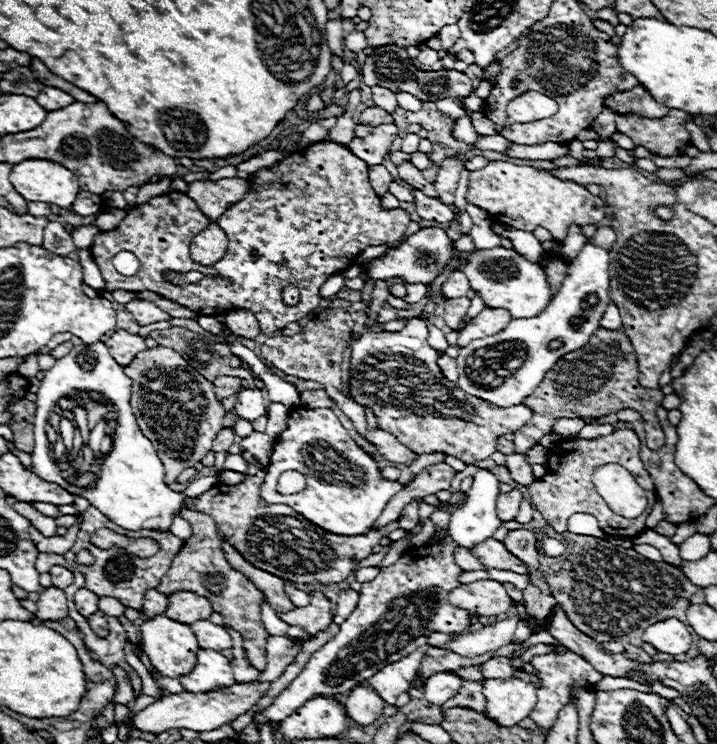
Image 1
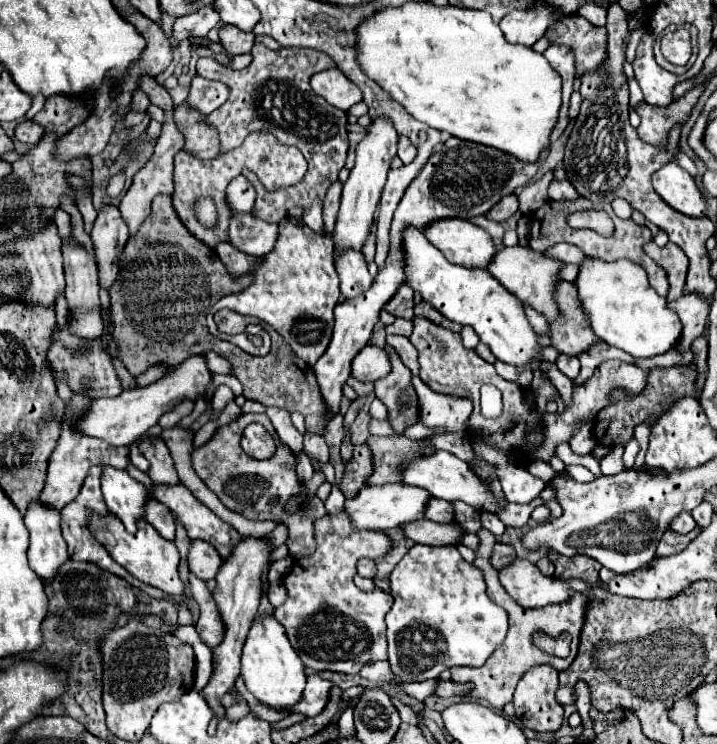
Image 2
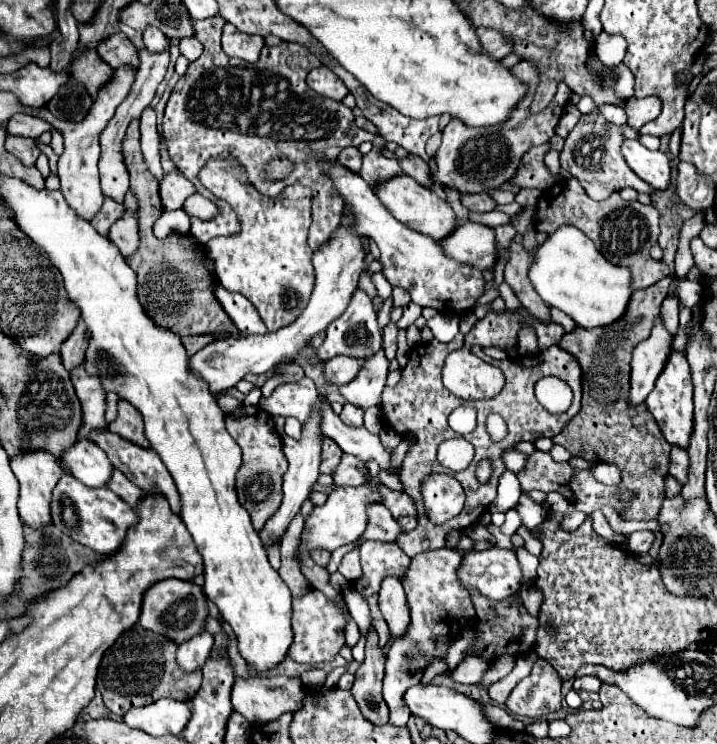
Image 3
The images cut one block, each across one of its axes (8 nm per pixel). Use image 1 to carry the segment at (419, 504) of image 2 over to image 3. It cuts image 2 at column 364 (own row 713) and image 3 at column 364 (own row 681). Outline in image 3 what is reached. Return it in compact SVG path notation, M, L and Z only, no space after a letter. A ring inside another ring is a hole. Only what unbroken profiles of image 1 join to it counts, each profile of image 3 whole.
M364 484L364 486L358 486L358 488L340 486L328 496L324 506L314 506L312 512L308 514L308 518L306 518L304 530L300 534L298 550L294 554L294 560L298 562L298 566L302 566L302 552L304 550L308 554L312 554L318 548L336 550L336 548L340 548L344 544L354 544L360 538L360 534L364 532L364 528L366 528L366 522L368 522L366 506L372 504L372 502L380 502L380 496L378 496L378 492L374 490L372 484Z

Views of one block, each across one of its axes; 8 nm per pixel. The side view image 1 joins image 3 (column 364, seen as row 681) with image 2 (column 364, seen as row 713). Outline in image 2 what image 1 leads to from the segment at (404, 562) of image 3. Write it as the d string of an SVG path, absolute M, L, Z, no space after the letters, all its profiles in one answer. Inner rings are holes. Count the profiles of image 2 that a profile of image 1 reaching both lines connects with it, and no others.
M338 512L336 516L324 516L316 520L316 552L312 556L296 560L294 568L284 576L284 584L288 588L288 600L276 608L274 616L282 622L286 628L286 634L290 638L290 644L294 650L302 656L302 662L310 666L312 670L336 670L346 674L360 672L362 666L386 660L386 624L384 616L392 608L392 596L388 592L360 592L352 578L356 574L356 564L362 558L372 558L374 562L380 562L388 556L392 548L392 540L384 532L352 532L348 528L348 518L344 512Z

